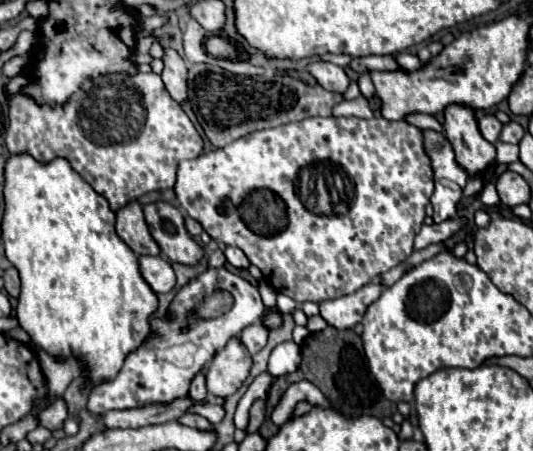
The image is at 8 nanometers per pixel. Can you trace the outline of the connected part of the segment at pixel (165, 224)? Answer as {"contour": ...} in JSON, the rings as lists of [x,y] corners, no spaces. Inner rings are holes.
{"contour":[[[155,201],[145,205],[143,213],[151,237],[169,263],[197,265],[203,259],[205,249],[187,233],[183,215],[175,205],[167,201]]]}

